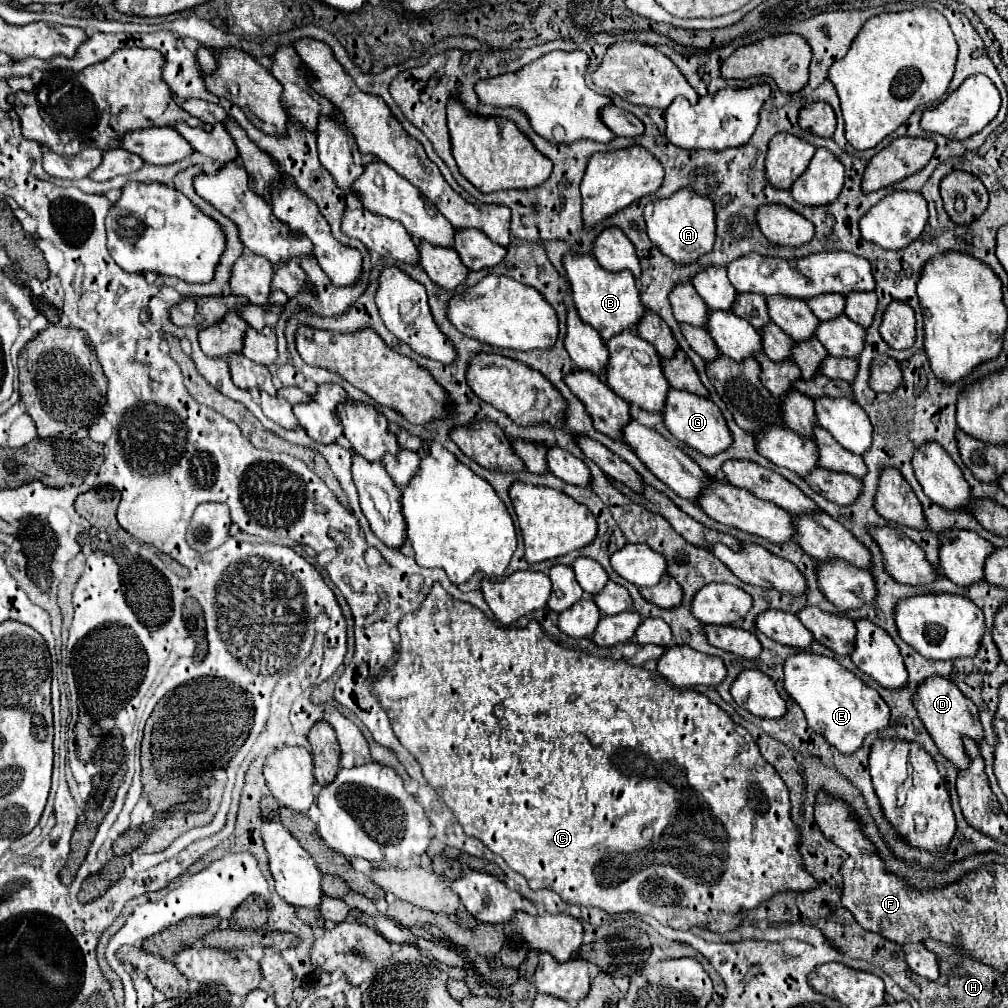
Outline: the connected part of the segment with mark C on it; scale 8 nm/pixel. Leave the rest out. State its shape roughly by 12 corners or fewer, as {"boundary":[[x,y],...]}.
{"boundary":[[438,582],[370,678],[532,890],[728,932],[818,886],[704,694]]}

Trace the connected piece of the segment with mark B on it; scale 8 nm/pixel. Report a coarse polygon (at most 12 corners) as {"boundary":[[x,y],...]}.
{"boundary":[[564,256],[580,318],[604,342],[644,316],[634,276]]}

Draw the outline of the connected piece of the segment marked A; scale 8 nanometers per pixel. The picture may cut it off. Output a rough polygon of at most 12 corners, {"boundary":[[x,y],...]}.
{"boundary":[[678,190],[650,202],[652,244],[676,264],[714,246],[710,198]]}

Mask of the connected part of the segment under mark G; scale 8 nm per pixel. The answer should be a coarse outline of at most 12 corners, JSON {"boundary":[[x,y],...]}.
{"boundary":[[670,390],[664,424],[704,456],[732,446],[720,408]]}

